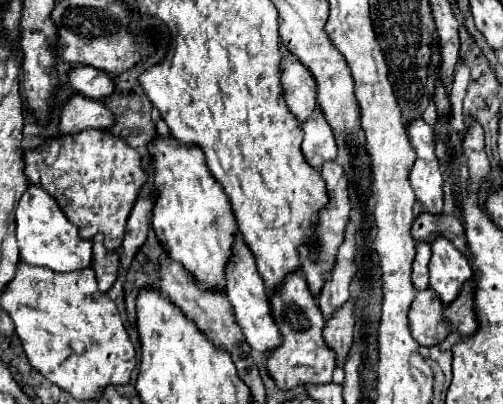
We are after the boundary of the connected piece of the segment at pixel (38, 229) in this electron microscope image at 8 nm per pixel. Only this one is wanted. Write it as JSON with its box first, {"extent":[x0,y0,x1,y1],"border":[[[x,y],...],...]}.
{"extent":[16,185,92,273],"border":[[[30,185],[20,199],[20,215],[16,215],[16,235],[20,247],[20,259],[30,265],[42,265],[56,273],[68,273],[92,267],[92,241],[80,239],[76,225],[72,225],[54,197],[48,197],[38,185]]]}

